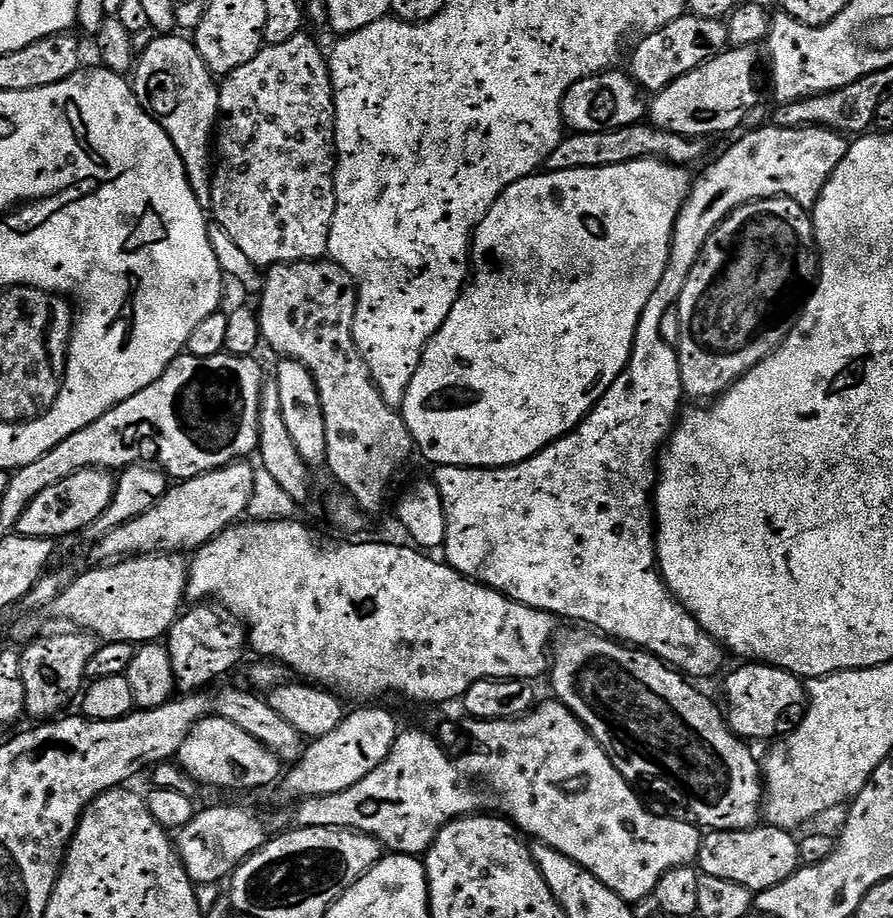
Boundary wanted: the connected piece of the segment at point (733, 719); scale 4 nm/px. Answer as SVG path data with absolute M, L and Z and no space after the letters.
M744 662L724 680L723 707L728 727L745 742L787 737L802 722L808 711L808 689L805 681L785 668L763 662Z

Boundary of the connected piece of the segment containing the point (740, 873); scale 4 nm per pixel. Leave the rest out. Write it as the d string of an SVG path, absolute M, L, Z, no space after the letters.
M757 826L721 832L708 830L700 842L698 868L703 875L738 882L738 886L746 886L753 894L778 886L778 882L786 882L799 867L800 841L786 828Z

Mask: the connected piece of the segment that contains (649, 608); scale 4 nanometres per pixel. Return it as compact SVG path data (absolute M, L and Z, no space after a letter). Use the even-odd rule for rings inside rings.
M815 126L811 128L771 127L756 128L753 132L746 133L737 144L730 145L724 154L700 177L697 175L693 179L692 186L688 189L688 197L684 199L678 218L674 222L672 245L668 255L668 265L662 274L662 282L658 282L658 290L654 290L654 294L650 294L650 302L646 302L646 310L642 310L642 318L638 318L638 330L634 338L632 357L628 359L628 365L624 367L624 373L609 386L604 397L594 405L591 412L585 416L584 421L574 431L563 436L561 440L556 440L553 444L543 448L537 456L532 456L529 460L514 464L510 468L444 468L441 471L440 480L438 479L438 487L445 512L445 538L442 553L444 552L443 559L451 568L456 569L457 572L461 572L466 577L485 584L487 588L493 588L494 591L502 593L509 600L517 600L519 604L525 604L543 612L551 612L557 618L565 616L568 620L581 620L582 623L589 624L592 627L589 629L595 630L597 633L615 638L625 645L635 646L637 649L650 652L688 678L714 675L723 666L726 652L721 645L716 643L713 636L706 634L706 630L702 630L702 626L698 626L696 619L672 595L672 591L667 588L660 576L656 559L654 489L658 475L658 457L665 447L666 441L671 437L672 430L676 427L677 419L681 415L680 400L685 399L682 378L680 377L680 357L677 349L668 344L666 338L662 338L662 318L666 318L666 310L679 305L680 295L686 286L686 278L690 278L690 270L694 268L694 262L700 257L700 251L706 242L706 238L710 238L712 231L728 215L744 204L749 204L755 200L769 200L775 196L783 196L785 200L793 200L795 204L800 205L801 209L811 209L815 205L816 199L820 197L820 191L826 186L826 182L840 165L842 158L848 153L849 141L841 133L834 131L833 128L818 128Z

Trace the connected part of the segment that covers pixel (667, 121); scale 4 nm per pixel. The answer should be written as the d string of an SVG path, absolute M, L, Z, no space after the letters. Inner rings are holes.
M729 47L727 52L710 58L710 62L702 62L702 66L690 70L690 74L682 74L682 78L651 97L646 108L647 119L658 130L693 138L734 131L760 100L756 93L756 67L760 60L756 54L756 48Z

